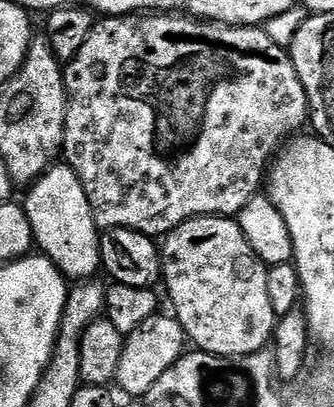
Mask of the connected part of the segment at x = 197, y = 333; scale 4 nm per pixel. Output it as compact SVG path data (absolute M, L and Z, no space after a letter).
M204 216L202 218L191 218L188 222L183 222L170 234L166 235L161 242L161 282L167 285L167 294L171 297L170 309L173 316L181 324L181 328L187 334L187 341L196 351L213 356L225 356L226 358L236 358L237 356L249 356L250 354L260 354L272 345L275 336L275 324L277 316L273 312L273 304L269 301L269 291L267 286L266 264L249 248L249 240L245 240L245 232L241 232L238 221L231 216Z

